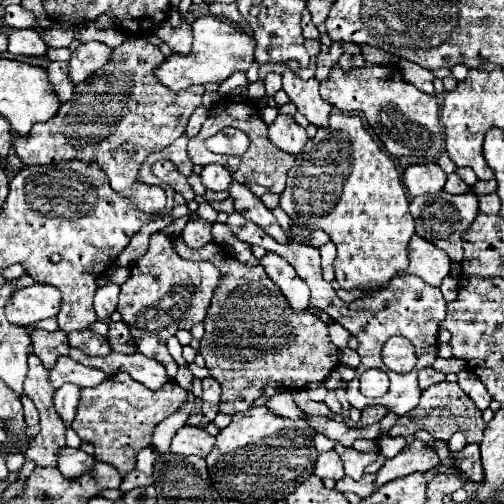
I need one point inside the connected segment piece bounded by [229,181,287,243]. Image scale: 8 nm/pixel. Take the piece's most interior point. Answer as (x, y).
(248, 204)

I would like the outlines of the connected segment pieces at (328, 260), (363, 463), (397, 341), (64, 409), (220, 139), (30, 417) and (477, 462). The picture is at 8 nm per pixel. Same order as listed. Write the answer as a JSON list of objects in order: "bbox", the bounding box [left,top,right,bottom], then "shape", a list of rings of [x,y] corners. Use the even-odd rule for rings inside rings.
[{"bbox":[319,243,336,282],"shape":[[[327,243],[319,251],[323,278],[328,282],[332,282],[335,279],[333,261],[336,257],[336,246],[333,243]]]},{"bbox":[335,443,377,479],"shape":[[[336,443],[335,451],[339,453],[343,465],[345,465],[345,475],[353,477],[353,479],[361,479],[365,473],[365,467],[377,461],[377,454],[353,451],[340,443]]]},{"bbox":[383,337,415,373],"shape":[[[391,337],[383,347],[383,357],[385,367],[399,373],[407,373],[415,367],[415,349],[405,337]]]},{"bbox":[53,385,79,427],"shape":[[[63,385],[61,389],[55,391],[53,405],[67,427],[71,427],[71,423],[75,419],[77,403],[79,403],[79,387],[77,385]]]},{"bbox":[207,127,249,155],"shape":[[[225,127],[215,137],[207,139],[209,151],[221,155],[243,155],[247,151],[247,145],[249,145],[249,137],[235,127]]]},{"bbox":[21,397,39,425],"shape":[[[23,397],[21,401],[23,401],[23,407],[25,407],[25,421],[29,425],[39,425],[39,413],[37,413],[35,405],[27,397]]]},{"bbox":[451,443,483,483],"shape":[[[469,443],[465,445],[463,451],[459,453],[451,453],[457,463],[459,463],[459,469],[475,483],[481,483],[483,481],[483,467],[481,467],[481,457],[479,457],[479,445],[475,443]]]}]

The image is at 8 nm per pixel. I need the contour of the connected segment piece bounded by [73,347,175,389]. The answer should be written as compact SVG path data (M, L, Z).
M73 347L73 359L77 359L79 363L87 365L87 367L97 367L97 369L105 369L105 371L113 371L117 373L119 369L125 369L131 373L131 377L135 377L135 381L141 381L145 383L149 389L161 389L165 387L167 383L175 383L165 367L155 361L155 359L149 359L141 353L135 353L135 355L123 355L123 353L115 353L113 355L107 355L107 357L91 357L87 355L85 351L81 349L75 349Z

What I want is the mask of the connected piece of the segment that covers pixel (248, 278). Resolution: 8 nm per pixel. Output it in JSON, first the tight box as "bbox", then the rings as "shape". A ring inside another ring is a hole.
{"bbox":[173,237,339,415],"shape":[[[177,237],[173,241],[173,249],[181,259],[199,259],[211,261],[219,267],[221,279],[219,287],[215,289],[215,299],[211,299],[211,307],[203,321],[205,337],[201,339],[201,355],[205,357],[207,369],[215,381],[221,385],[221,401],[219,411],[225,415],[243,413],[253,407],[255,399],[263,395],[263,389],[269,383],[281,383],[287,389],[303,389],[307,383],[321,383],[325,377],[339,365],[339,349],[331,343],[327,335],[327,323],[319,317],[301,317],[301,311],[295,311],[279,287],[267,277],[261,265],[243,265],[235,261],[235,257],[227,255],[219,245],[207,243],[203,249],[187,249],[187,245]]]}

